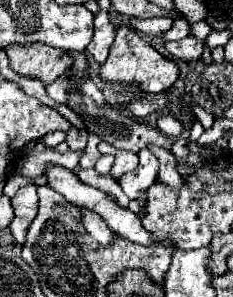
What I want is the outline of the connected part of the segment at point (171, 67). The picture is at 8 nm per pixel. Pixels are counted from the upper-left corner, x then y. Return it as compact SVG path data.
M120 26L116 30L114 44L110 46L110 56L102 64L100 76L110 80L110 82L116 82L120 86L136 82L136 84L140 84L140 88L144 92L162 92L162 90L168 90L178 80L180 68L178 68L178 64L174 60L164 58L156 48L152 48L134 28Z

